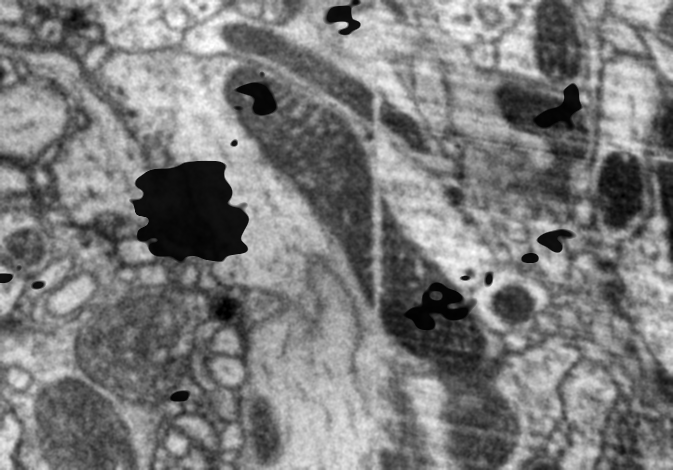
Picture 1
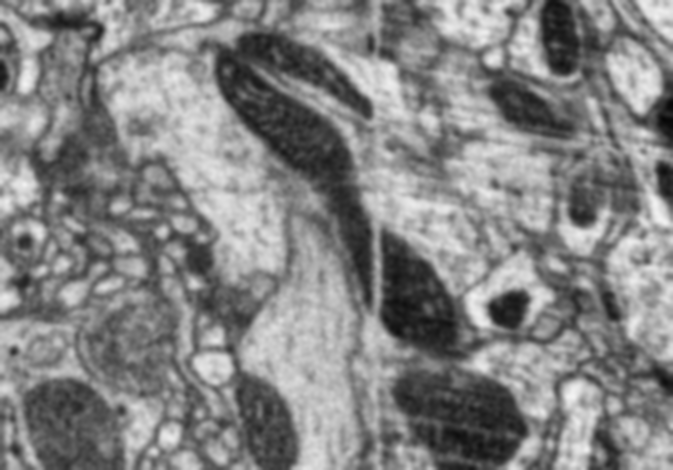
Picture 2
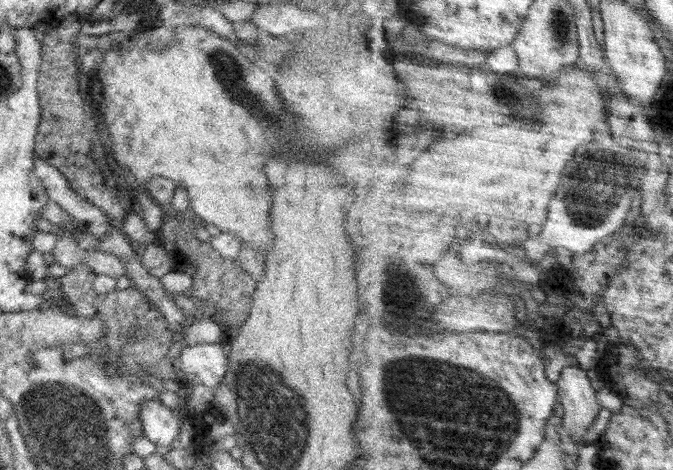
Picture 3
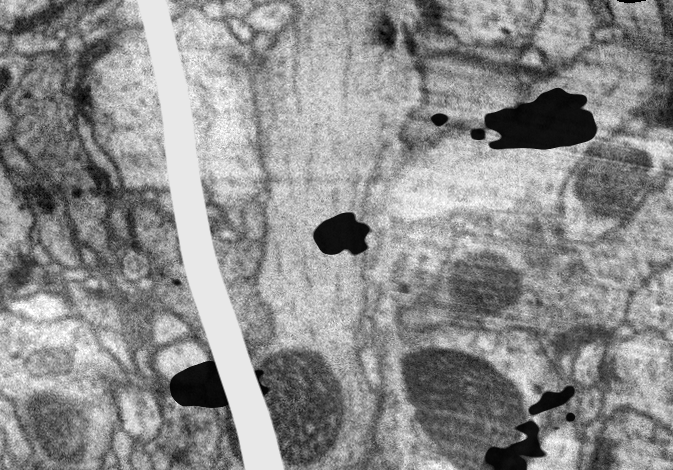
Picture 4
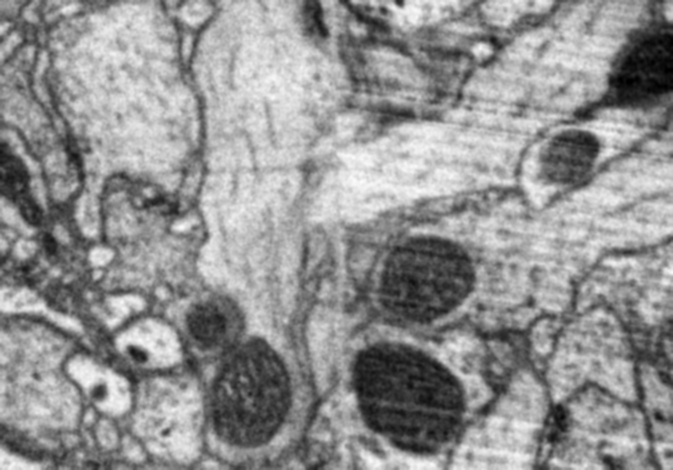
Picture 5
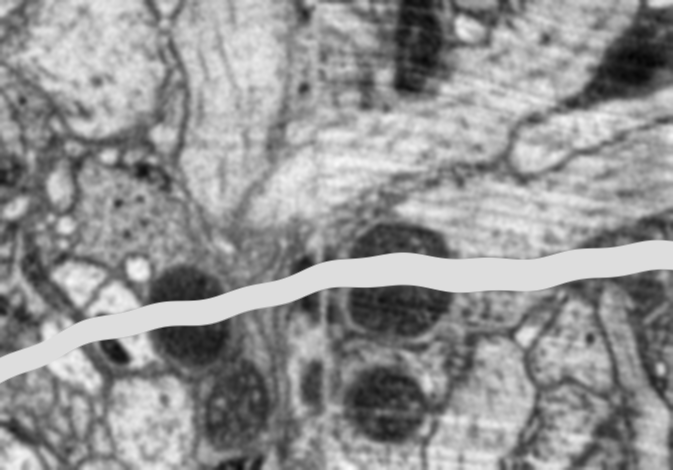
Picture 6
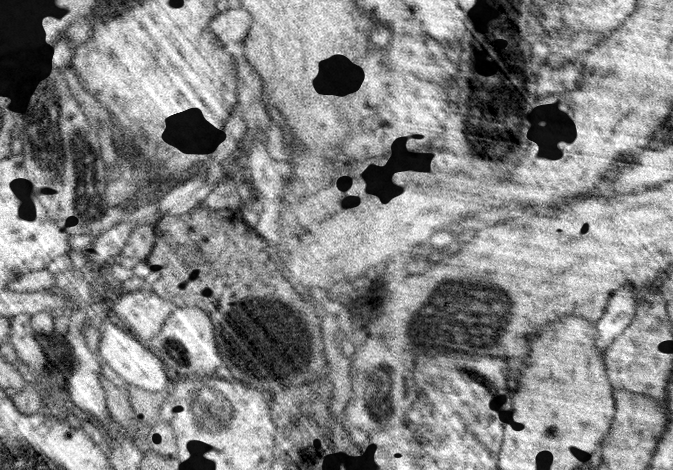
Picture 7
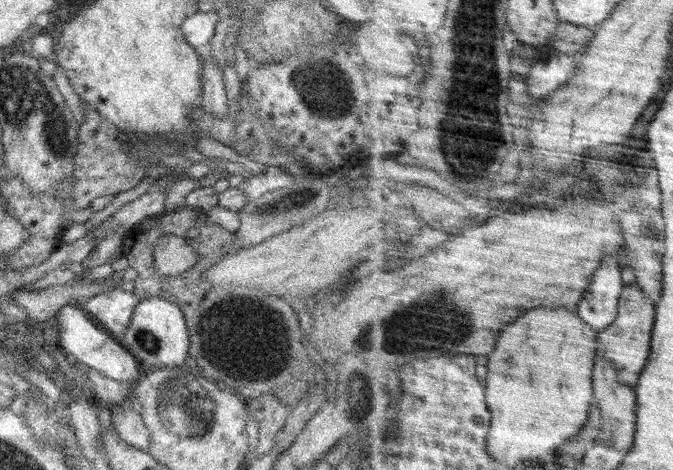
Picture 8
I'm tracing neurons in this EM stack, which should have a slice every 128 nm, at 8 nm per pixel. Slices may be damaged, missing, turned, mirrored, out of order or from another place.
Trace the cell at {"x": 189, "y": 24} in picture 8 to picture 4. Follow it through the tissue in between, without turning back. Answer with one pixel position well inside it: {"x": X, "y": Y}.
{"x": 273, "y": 17}

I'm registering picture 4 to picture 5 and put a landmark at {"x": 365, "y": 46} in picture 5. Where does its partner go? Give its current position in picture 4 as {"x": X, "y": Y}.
{"x": 430, "y": 55}

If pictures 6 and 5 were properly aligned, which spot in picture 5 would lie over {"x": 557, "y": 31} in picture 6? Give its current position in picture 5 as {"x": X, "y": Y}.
{"x": 574, "y": 42}

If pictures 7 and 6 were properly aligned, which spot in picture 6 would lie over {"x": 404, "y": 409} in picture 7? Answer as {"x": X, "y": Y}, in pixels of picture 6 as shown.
{"x": 333, "y": 403}

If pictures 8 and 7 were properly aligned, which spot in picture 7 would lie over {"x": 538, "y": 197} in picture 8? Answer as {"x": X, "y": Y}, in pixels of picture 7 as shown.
{"x": 559, "y": 198}

